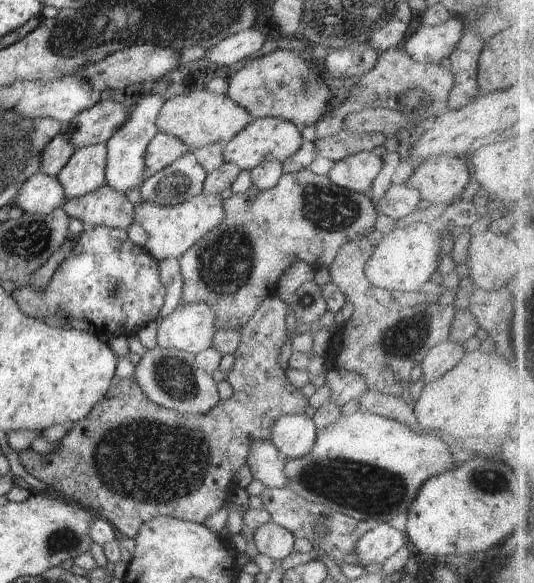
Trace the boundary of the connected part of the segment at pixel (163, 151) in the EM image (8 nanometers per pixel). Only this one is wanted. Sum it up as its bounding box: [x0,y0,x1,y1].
[143,131,190,179]

